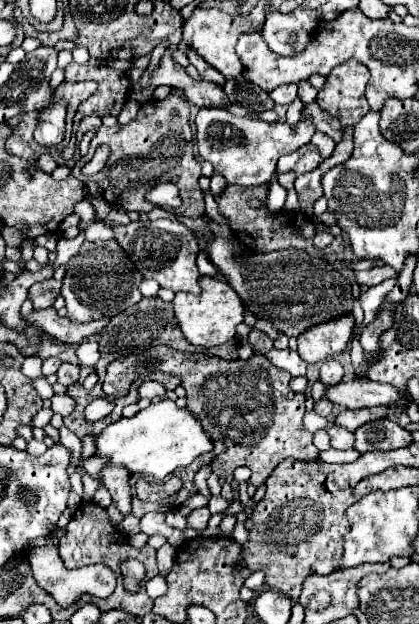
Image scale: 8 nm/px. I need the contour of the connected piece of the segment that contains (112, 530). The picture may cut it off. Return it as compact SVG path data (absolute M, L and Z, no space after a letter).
M81 503L75 511L73 521L67 525L67 531L61 539L59 545L59 555L69 569L77 569L83 565L93 565L93 563L105 563L109 569L119 569L119 561L123 559L139 559L147 567L147 579L149 581L153 575L157 575L157 563L155 563L155 549L145 545L141 549L135 549L127 543L123 533L117 529L117 525L111 523L107 509L99 507L97 503Z

